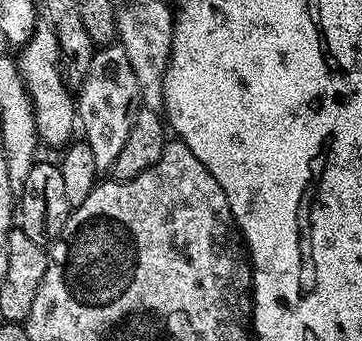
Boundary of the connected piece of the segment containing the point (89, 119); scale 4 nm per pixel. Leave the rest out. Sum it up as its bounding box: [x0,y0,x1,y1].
[74,43,140,171]

